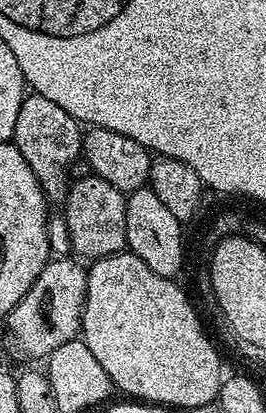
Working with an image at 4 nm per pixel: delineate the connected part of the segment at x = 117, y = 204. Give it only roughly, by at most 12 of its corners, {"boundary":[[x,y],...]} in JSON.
{"boundary":[[96,176],[63,199],[72,253],[126,249],[126,195]]}

